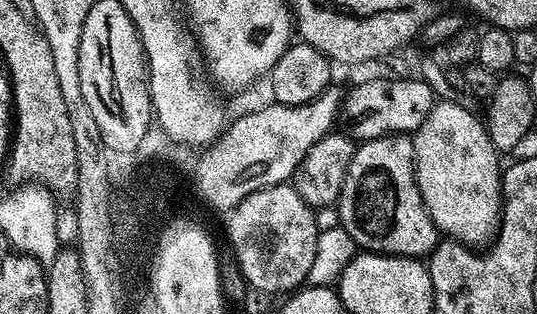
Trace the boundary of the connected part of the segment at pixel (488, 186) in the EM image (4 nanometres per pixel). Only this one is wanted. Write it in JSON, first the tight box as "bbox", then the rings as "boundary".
{"bbox":[412,100,503,247],"boundary":[[[438,100],[427,115],[427,119],[423,119],[423,123],[412,134],[412,138],[413,163],[419,195],[438,234],[470,247],[485,244],[488,246],[501,228],[503,165],[497,162],[499,150],[491,143],[486,122],[482,118],[480,121],[471,110],[464,109],[453,101]]]}

